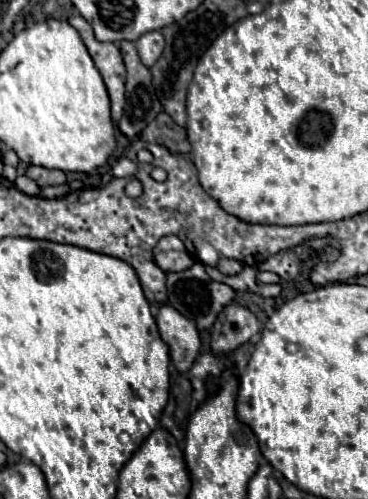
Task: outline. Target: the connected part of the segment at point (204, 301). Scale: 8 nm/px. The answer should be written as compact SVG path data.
M193 264L191 268L183 270L183 272L169 272L167 274L167 304L175 306L181 314L185 314L187 318L197 322L197 328L211 328L217 314L221 312L221 308L225 304L229 304L235 296L235 290L229 288L227 284L209 280L205 276L205 270L201 264Z

